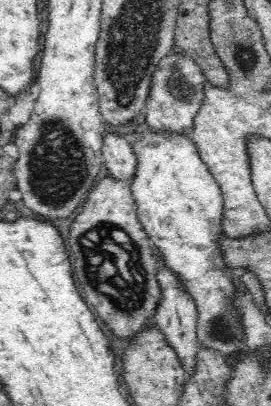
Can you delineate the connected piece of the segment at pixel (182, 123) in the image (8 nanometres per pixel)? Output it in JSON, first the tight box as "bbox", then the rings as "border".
{"bbox":[145,51,207,135],"border":[[[170,51],[152,75],[149,95],[145,104],[145,121],[156,132],[178,132],[189,135],[193,130],[193,119],[204,101],[204,82],[207,77],[202,69],[184,51]]]}

